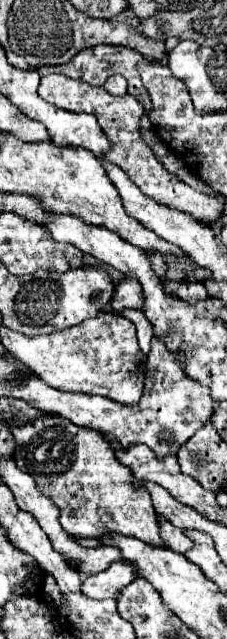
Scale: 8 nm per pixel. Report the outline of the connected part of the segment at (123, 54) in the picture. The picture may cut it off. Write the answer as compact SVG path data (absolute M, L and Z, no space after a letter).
M93 46L93 48L83 50L81 54L77 54L77 58L73 58L73 62L67 62L67 64L61 64L61 66L41 66L41 68L37 68L37 72L39 72L41 76L53 74L53 72L67 74L69 78L85 80L85 82L89 82L89 84L93 84L93 86L97 87L103 86L109 76L119 72L119 74L123 74L123 76L127 78L127 82L129 82L129 94L135 96L135 98L143 104L145 112L149 112L149 110L151 110L151 98L149 98L149 94L147 94L147 90L145 90L145 86L141 84L141 78L139 78L139 74L137 74L137 62L139 62L139 60L143 60L143 56L139 56L135 50L125 48L125 46Z

